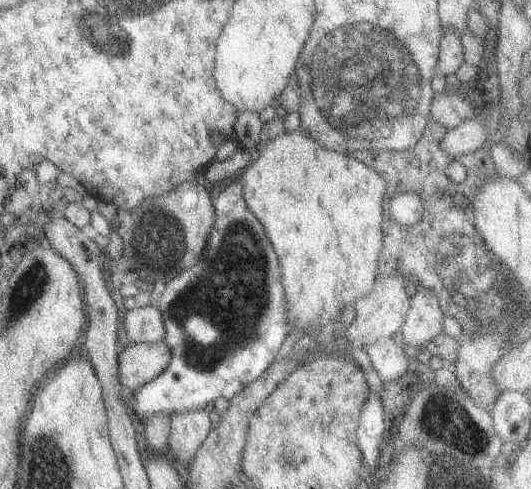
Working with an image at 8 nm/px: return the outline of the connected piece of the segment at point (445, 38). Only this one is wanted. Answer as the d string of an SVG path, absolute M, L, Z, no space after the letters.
M446 29L440 39L440 49L438 51L438 59L436 59L436 67L433 69L433 76L441 75L447 77L458 70L462 65L462 37L456 31Z

